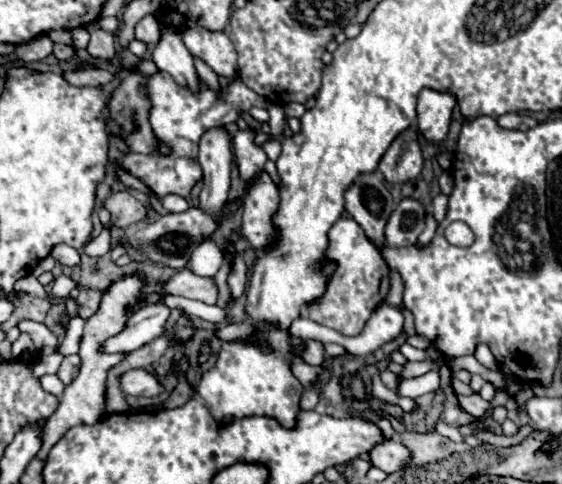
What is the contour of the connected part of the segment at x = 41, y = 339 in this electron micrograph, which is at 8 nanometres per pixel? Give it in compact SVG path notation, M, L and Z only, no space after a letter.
M22 321L18 327L22 333L28 333L32 337L38 355L50 355L56 351L58 337L46 325L36 323L36 321Z

